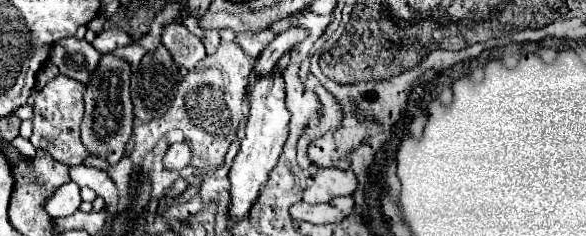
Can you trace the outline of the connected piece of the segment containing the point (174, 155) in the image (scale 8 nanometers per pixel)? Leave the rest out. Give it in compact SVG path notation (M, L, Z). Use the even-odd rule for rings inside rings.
M181 141L181 143L173 143L163 159L165 169L183 169L189 165L191 161L191 149L189 149L189 141Z

